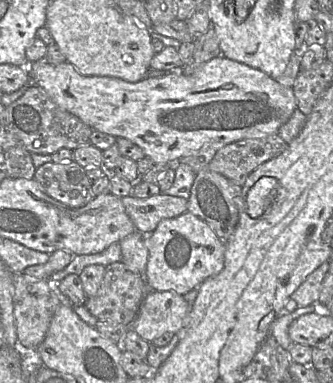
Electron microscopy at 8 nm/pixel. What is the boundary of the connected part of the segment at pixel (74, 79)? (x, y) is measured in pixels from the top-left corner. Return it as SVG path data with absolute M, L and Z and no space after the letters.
M222 55L204 63L190 75L168 74L127 82L108 76L84 76L68 62L50 64L45 60L26 67L29 80L42 88L62 109L79 118L93 130L122 137L138 145L155 164L175 163L179 158L246 138L277 134L297 108L293 89L282 86L261 70Z

